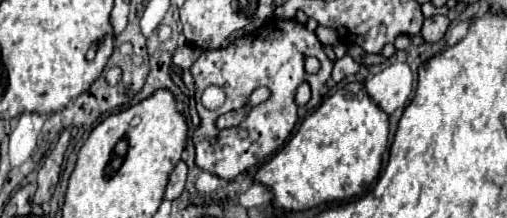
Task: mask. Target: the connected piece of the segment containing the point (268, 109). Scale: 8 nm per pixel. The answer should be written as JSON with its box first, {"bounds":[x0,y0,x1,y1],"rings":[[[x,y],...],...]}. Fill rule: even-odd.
{"bounds":[191,19,333,181],"rings":[[[269,19],[261,29],[235,39],[229,47],[223,47],[221,51],[203,51],[199,59],[191,65],[191,73],[195,79],[195,101],[197,101],[197,113],[201,117],[201,125],[193,133],[193,145],[195,145],[195,163],[199,169],[209,171],[225,181],[235,179],[237,175],[245,173],[249,167],[255,167],[263,163],[273,151],[277,151],[285,139],[291,135],[295,123],[309,111],[313,111],[319,101],[319,89],[321,85],[331,77],[333,63],[327,59],[323,45],[319,43],[317,35],[309,31],[305,25],[297,23],[295,19]],[[305,57],[317,57],[321,61],[321,71],[315,75],[309,75],[305,71]],[[307,81],[311,85],[311,101],[305,107],[295,105],[295,91],[297,87]],[[209,85],[223,87],[227,101],[217,111],[209,111],[201,105],[201,93]],[[257,87],[269,87],[271,97],[253,107],[247,115],[247,119],[231,129],[217,129],[215,119],[221,113],[239,109],[247,103],[249,95]]]}

